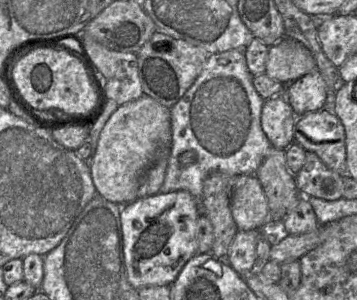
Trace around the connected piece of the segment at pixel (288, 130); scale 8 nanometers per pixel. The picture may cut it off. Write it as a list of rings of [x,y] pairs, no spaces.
[[[283,94],[265,100],[261,126],[272,147],[286,150],[294,142],[296,118]]]

